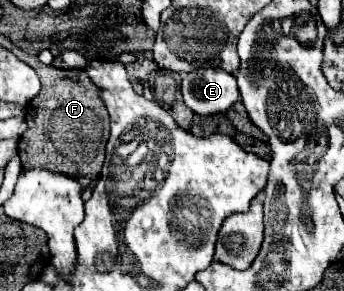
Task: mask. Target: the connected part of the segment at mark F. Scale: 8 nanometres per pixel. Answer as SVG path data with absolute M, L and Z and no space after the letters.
M22 51L20 59L26 61L38 73L38 79L42 83L40 93L26 107L26 109L30 109L30 113L26 117L28 129L24 131L24 135L18 143L18 155L20 155L22 167L24 169L48 169L52 173L64 173L64 175L70 175L70 177L82 181L84 189L90 189L92 181L96 181L100 177L100 169L102 169L104 153L106 153L106 143L110 137L108 111L104 109L104 103L100 103L96 85L92 85L88 81L88 75L84 71L80 71L76 79L70 79L70 77L60 75L56 67L48 67L44 63L40 63L38 57L34 57L34 55L28 55Z

